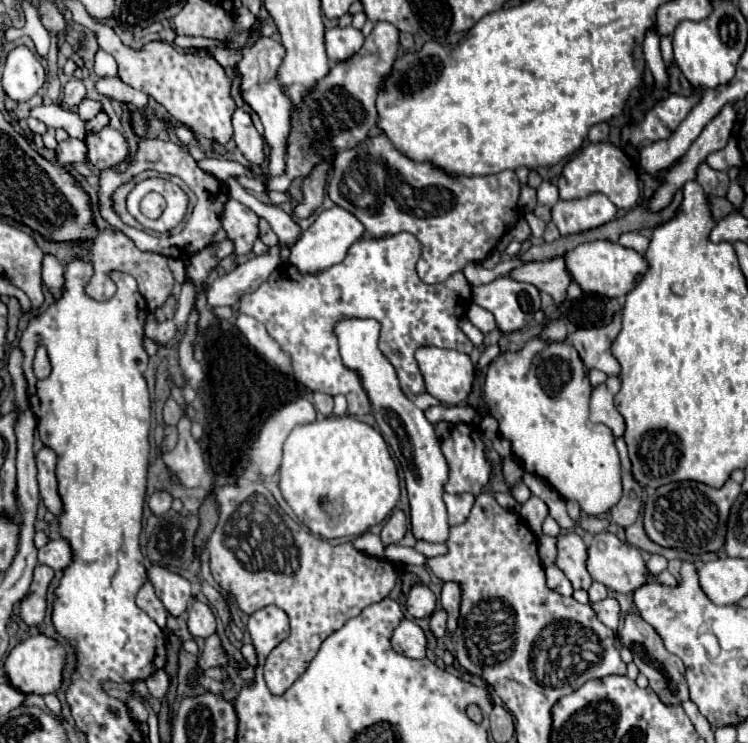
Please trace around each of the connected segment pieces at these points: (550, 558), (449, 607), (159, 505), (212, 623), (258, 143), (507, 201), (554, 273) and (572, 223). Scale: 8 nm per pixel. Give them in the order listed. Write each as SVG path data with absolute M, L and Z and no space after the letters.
M542 535L538 539L538 555L540 555L544 567L548 567L556 561L556 553L558 553L556 551L556 539L558 537L550 537L550 535Z
M456 581L444 583L442 593L440 593L440 603L442 603L444 611L448 613L448 629L450 631L456 629L458 611L460 611L460 597L462 597L462 591L460 591L460 585Z
M156 491L150 499L148 499L148 507L154 515L164 515L170 509L172 497L168 491Z
M194 601L190 605L190 609L188 609L188 631L192 633L192 637L202 637L202 639L216 633L216 617L206 603Z
M236 109L234 117L232 117L232 123L234 123L236 147L248 159L250 167L260 167L266 159L266 155L264 155L264 137L258 135L258 131L254 129L254 125L250 121L250 115L240 111L240 109Z
M380 133L334 159L334 171L328 179L326 193L334 205L350 211L364 225L364 237L368 239L382 239L384 235L396 235L400 231L412 233L422 243L422 257L418 259L416 269L418 277L432 285L462 271L466 263L480 263L498 245L500 237L518 219L516 201L520 195L520 183L514 171L486 177L448 177L430 163L410 161L400 151L392 149L392 143Z
M562 257L544 263L526 263L518 269L512 269L508 277L514 281L534 285L538 291L548 293L554 299L554 303L562 303L566 299L566 287L572 281L564 269Z
M592 193L584 199L560 199L552 207L552 221L556 223L560 235L570 235L612 221L616 211L616 205L604 193Z

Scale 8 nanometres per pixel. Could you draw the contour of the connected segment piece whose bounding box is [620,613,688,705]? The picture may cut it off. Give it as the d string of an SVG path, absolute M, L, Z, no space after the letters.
M628 613L624 627L620 631L622 637L622 645L628 647L634 655L634 663L640 669L642 675L648 677L652 691L658 695L658 699L664 705L680 705L682 701L688 699L688 687L686 687L686 677L684 677L684 663L680 657L672 655L666 651L664 643L660 641L658 633L652 629L652 625L648 625L638 613Z

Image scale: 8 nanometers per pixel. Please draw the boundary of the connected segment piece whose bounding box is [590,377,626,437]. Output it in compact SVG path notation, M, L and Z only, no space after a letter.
M608 377L606 383L596 387L592 391L592 399L590 399L590 417L596 423L608 425L616 437L622 437L624 429L626 429L624 417L614 407L614 395L618 391L620 391L620 379L618 377Z

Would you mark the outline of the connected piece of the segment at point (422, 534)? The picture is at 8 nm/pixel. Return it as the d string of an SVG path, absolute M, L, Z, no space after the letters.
M348 319L336 323L336 335L340 345L340 355L346 367L356 369L362 377L362 385L372 401L372 413L380 427L384 441L392 447L396 459L404 469L406 491L410 499L410 523L416 539L426 539L430 543L444 543L448 539L448 513L442 501L444 485L448 481L448 463L440 451L440 441L432 423L424 417L398 385L398 377L390 361L378 349L380 323L374 319Z

